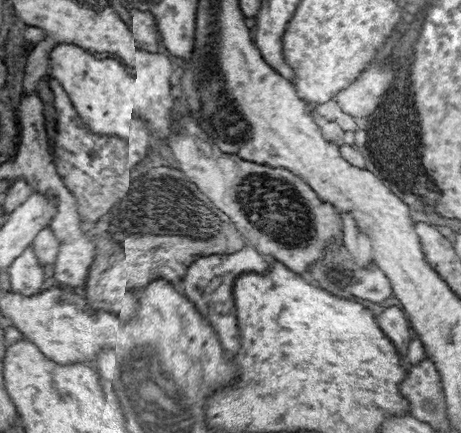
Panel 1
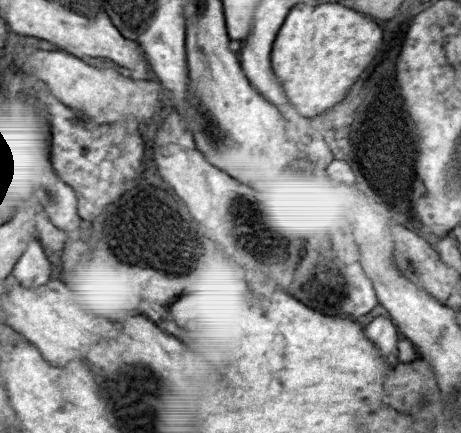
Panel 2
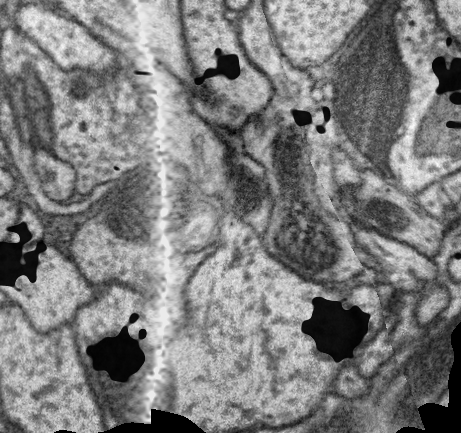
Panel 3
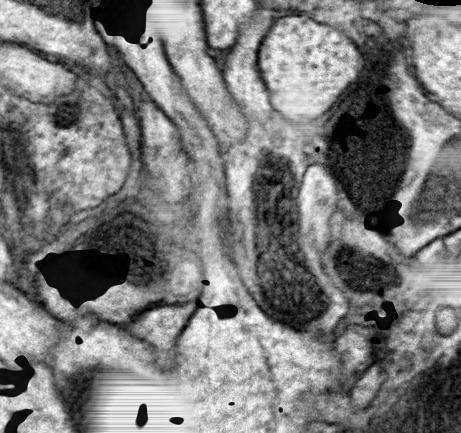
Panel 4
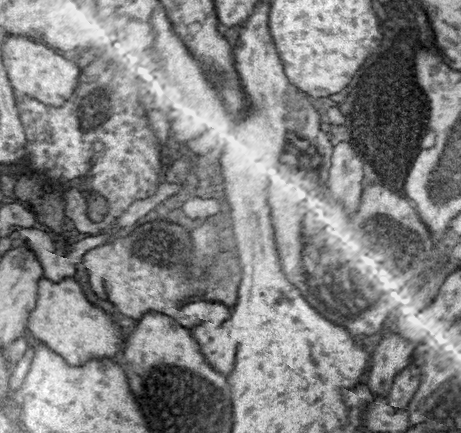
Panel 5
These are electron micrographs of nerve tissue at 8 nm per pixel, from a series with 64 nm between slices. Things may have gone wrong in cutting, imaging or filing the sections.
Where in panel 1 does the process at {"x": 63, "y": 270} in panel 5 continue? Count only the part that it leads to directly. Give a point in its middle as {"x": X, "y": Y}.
{"x": 26, "y": 275}

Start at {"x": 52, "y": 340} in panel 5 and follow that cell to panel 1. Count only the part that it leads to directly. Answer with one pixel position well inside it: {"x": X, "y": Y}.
{"x": 54, "y": 322}

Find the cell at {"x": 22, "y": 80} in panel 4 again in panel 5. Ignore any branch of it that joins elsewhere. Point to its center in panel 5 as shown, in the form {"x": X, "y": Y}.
{"x": 35, "y": 70}

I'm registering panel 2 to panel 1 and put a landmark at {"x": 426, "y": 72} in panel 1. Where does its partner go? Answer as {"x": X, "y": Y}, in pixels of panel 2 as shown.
{"x": 409, "y": 86}

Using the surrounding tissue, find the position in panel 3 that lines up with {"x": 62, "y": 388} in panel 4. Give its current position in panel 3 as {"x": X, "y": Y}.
{"x": 79, "y": 348}

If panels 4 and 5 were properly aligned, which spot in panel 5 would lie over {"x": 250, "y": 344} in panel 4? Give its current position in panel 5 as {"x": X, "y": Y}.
{"x": 293, "y": 336}

